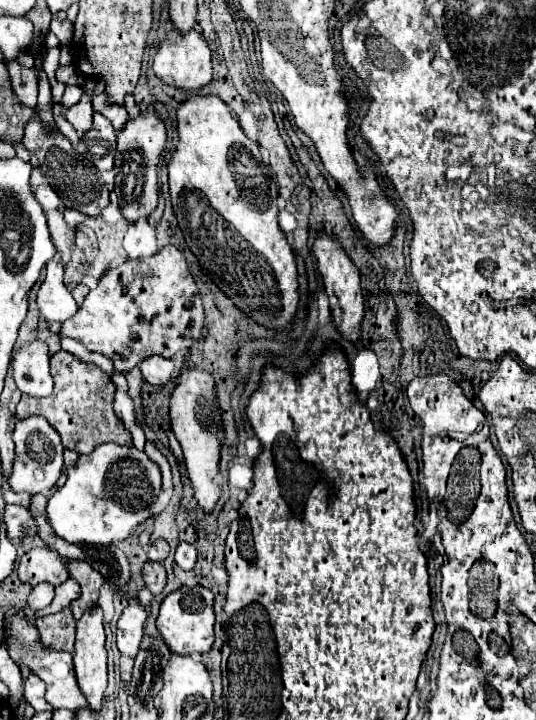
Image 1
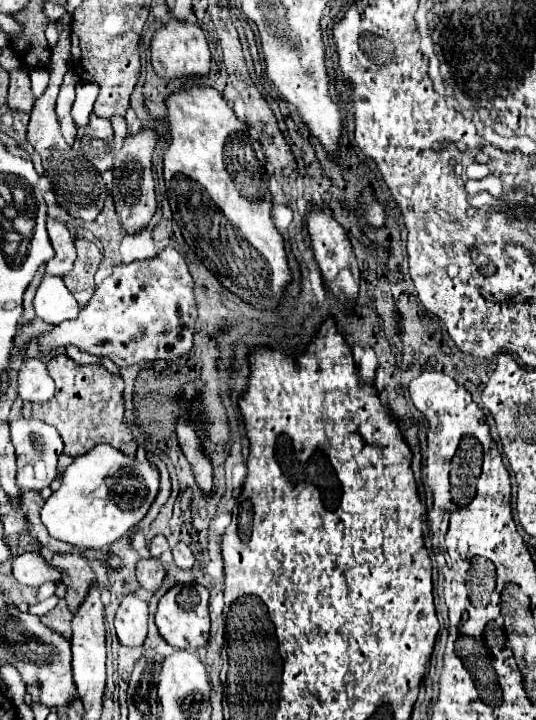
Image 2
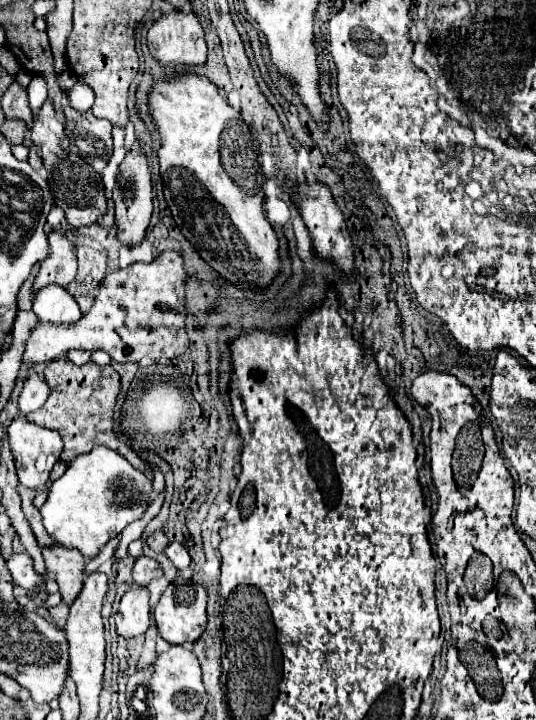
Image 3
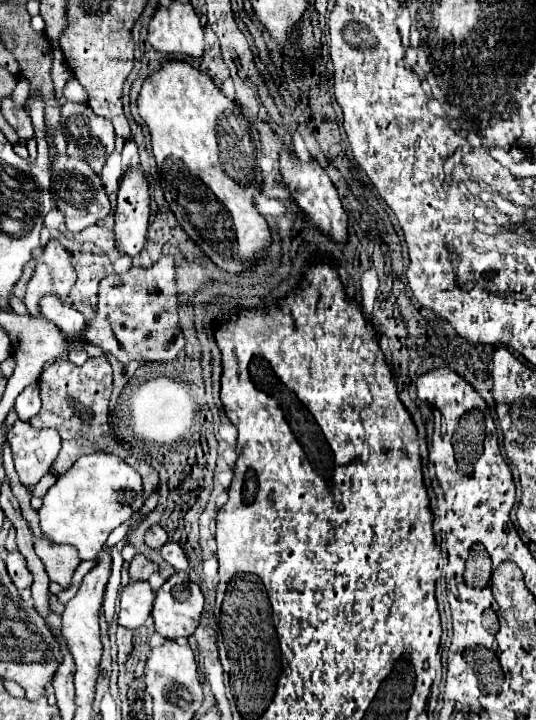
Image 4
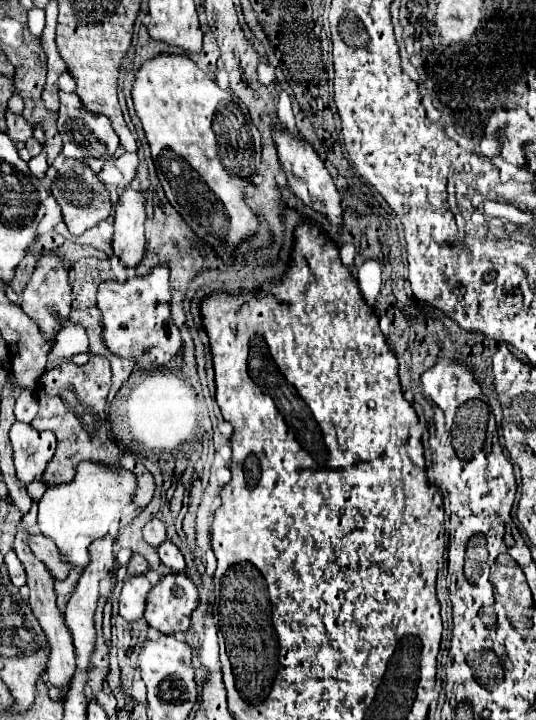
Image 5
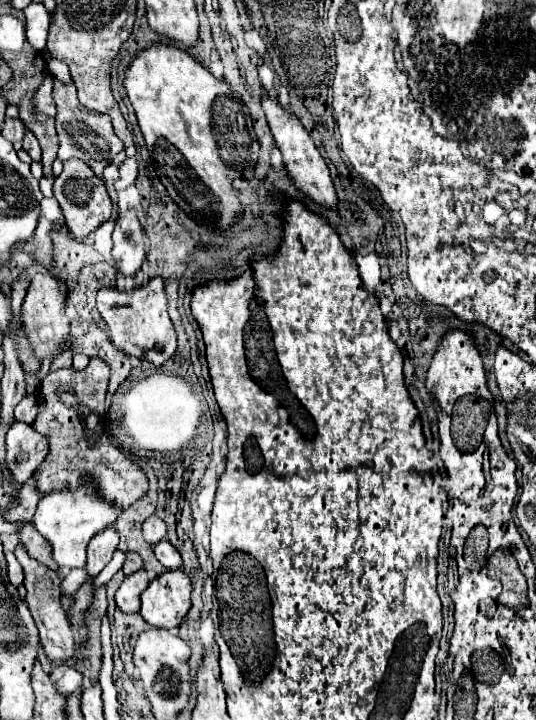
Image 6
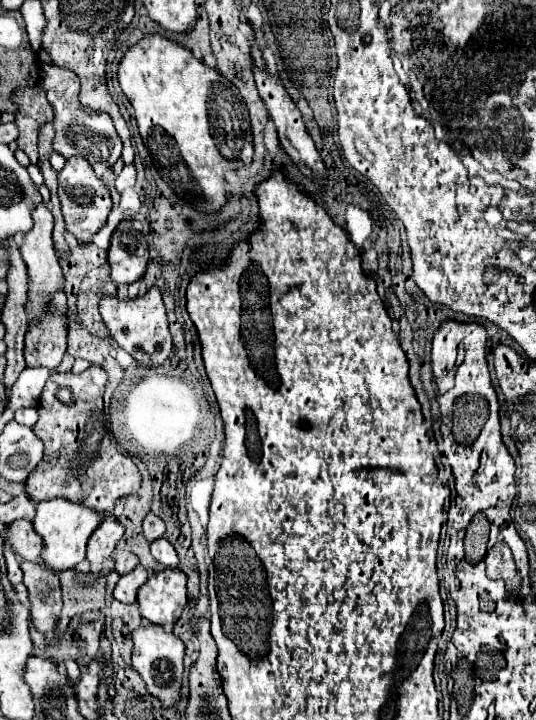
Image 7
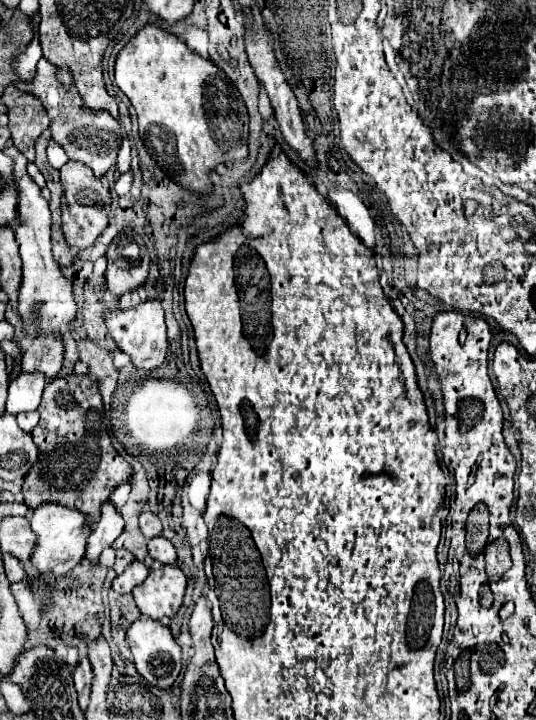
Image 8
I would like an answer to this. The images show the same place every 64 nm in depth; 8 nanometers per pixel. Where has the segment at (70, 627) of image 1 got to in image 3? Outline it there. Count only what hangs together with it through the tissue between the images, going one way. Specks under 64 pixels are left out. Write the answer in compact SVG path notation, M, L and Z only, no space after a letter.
M60 602L56 608L50 608L50 618L54 620L54 624L58 628L64 628L66 618L68 618L68 606L64 602Z

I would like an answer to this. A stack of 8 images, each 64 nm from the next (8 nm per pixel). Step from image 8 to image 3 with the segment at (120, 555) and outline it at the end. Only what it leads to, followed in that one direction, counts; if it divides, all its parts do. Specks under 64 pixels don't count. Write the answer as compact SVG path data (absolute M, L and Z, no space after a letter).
M140 556L134 564L134 582L138 586L148 586L154 578L160 578L164 572L160 568L160 564L152 558L146 558L146 556Z

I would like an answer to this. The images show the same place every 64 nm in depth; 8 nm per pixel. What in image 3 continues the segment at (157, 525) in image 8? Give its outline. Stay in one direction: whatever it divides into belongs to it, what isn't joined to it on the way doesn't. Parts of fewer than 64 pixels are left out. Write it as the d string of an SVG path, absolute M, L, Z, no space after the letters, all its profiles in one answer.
M156 530L152 536L148 536L148 540L146 540L146 544L154 550L154 552L162 552L168 544L170 544L170 540L166 538L166 534L162 532L162 530Z

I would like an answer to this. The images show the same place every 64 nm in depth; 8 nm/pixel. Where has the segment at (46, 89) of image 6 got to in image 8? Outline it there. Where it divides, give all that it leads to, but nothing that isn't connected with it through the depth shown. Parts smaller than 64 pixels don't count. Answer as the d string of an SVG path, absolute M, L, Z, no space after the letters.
M8 86L4 92L4 104L10 108L8 128L12 130L12 142L26 144L18 146L18 150L30 162L34 162L34 142L48 128L50 122L42 100L36 94L24 92L16 86Z

